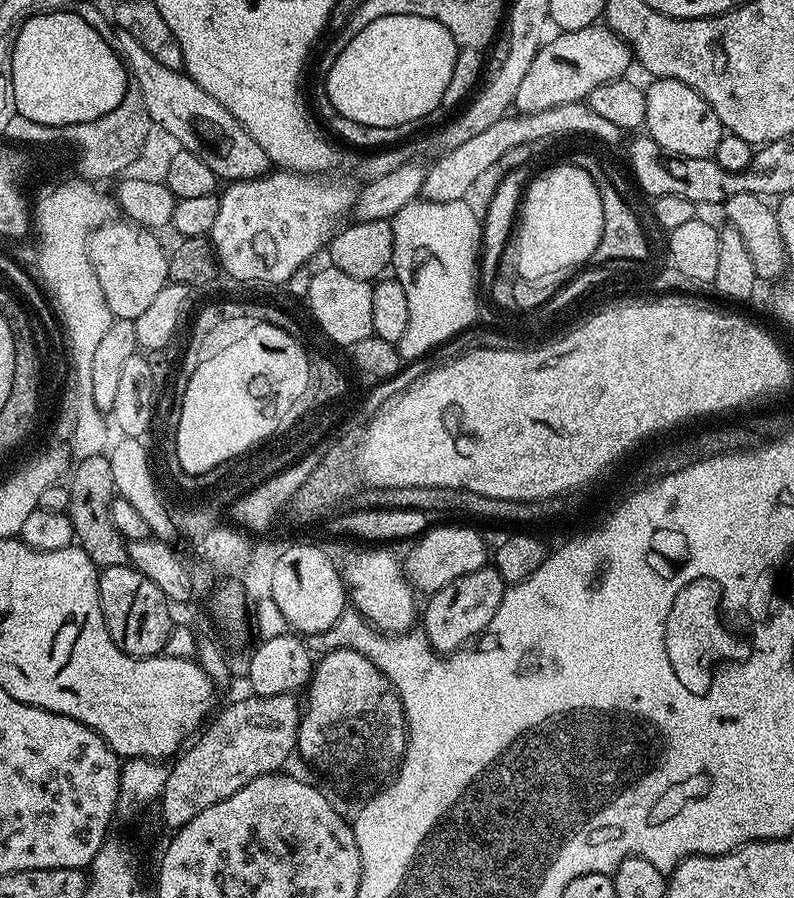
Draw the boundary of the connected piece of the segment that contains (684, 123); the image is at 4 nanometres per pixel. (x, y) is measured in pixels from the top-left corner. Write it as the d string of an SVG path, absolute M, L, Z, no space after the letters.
M674 78L653 79L652 85L646 88L646 118L644 128L658 146L674 156L702 158L715 153L720 137L726 130L720 125L718 114L699 96L686 82L678 82Z

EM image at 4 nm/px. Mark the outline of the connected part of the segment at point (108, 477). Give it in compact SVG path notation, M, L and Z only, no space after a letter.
M106 456L90 457L79 461L70 472L70 502L68 517L74 526L75 543L95 562L97 569L122 566L128 563L128 546L116 529L111 516L111 504L117 495L114 474L110 474L110 462Z

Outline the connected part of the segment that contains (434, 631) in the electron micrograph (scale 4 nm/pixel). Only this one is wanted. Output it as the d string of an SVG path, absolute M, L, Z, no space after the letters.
M485 566L477 572L462 574L454 578L450 586L442 586L442 590L431 593L427 597L428 605L422 608L422 636L427 647L437 654L451 654L475 641L490 626L490 618L494 618L505 591L504 579L495 566Z

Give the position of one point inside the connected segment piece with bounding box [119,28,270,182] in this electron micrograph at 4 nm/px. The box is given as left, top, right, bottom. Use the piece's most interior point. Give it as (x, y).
(177, 105)

